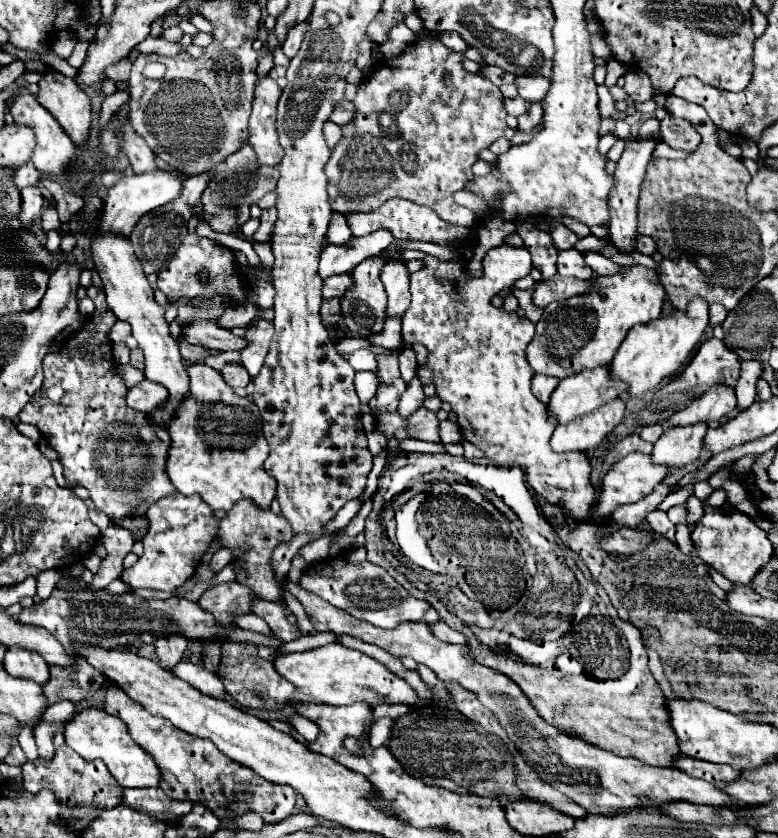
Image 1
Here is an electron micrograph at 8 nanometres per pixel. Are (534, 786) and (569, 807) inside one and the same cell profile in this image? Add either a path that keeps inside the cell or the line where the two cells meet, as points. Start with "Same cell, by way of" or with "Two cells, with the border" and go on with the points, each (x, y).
Same cell, by way of (552, 796)

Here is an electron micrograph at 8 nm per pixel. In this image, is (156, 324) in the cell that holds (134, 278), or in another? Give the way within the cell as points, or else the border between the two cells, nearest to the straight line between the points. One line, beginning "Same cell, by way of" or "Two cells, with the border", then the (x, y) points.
Same cell, by way of (142, 301)

